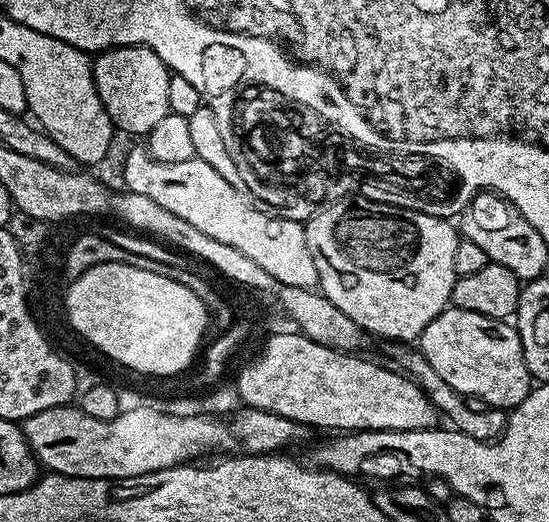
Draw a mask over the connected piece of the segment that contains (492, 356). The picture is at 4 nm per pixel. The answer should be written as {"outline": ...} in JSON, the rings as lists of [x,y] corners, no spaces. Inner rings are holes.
{"outline":[[[448,308],[440,312],[438,316],[424,328],[422,334],[420,334],[417,339],[417,346],[418,349],[423,351],[425,360],[429,360],[429,364],[433,364],[433,369],[439,373],[441,380],[446,380],[457,393],[464,395],[467,398],[480,398],[481,400],[485,400],[488,407],[510,411],[517,404],[521,404],[521,400],[525,400],[525,396],[533,389],[533,379],[531,373],[527,371],[525,356],[523,355],[523,345],[519,339],[519,331],[515,329],[510,321],[501,318],[481,316],[477,312],[469,312],[468,310]]]}

